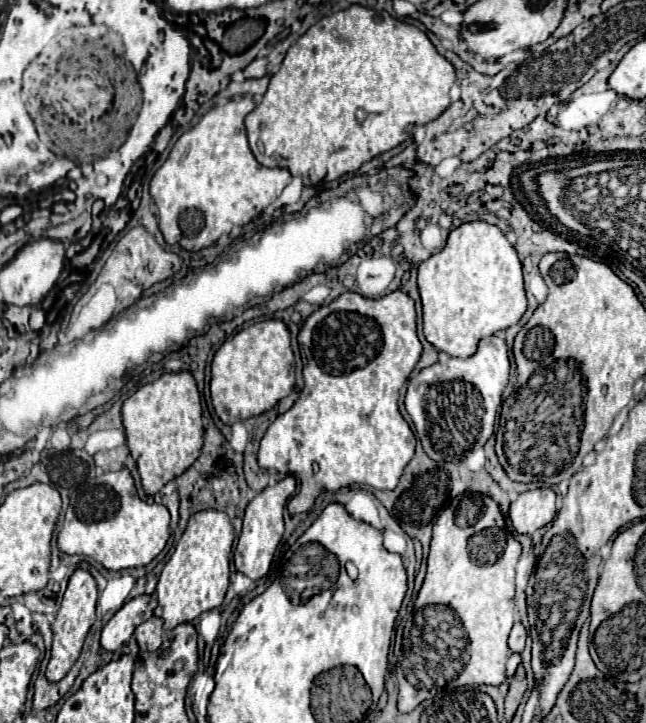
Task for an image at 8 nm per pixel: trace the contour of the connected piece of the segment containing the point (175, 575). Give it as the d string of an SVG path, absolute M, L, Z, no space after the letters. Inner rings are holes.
M203 510L191 516L181 540L169 562L165 564L159 584L157 598L159 606L155 614L163 618L165 630L171 630L183 622L195 620L199 614L213 610L223 604L229 586L229 556L233 550L235 532L225 512Z

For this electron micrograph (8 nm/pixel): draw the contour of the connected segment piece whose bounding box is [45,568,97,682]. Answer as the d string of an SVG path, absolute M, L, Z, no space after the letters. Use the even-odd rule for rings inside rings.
M75 570L73 576L69 578L69 586L65 590L61 608L57 612L57 618L53 622L53 646L51 646L51 660L47 664L47 680L51 682L59 682L69 670L71 666L77 662L85 636L89 632L89 628L95 622L95 602L97 602L97 584L95 578L87 572L87 570Z

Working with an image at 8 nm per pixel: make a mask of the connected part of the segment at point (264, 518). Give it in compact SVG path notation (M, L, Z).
M287 476L285 480L279 480L275 486L269 486L259 496L255 496L245 510L243 532L239 536L239 542L237 542L237 548L233 554L233 562L235 562L235 568L239 572L243 572L245 576L249 576L251 580L263 578L271 568L273 554L275 554L275 550L283 538L283 532L285 532L283 510L287 506L287 500L293 496L295 488L297 488L295 476Z

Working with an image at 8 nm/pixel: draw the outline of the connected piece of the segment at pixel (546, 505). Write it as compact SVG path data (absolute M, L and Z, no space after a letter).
M535 488L529 492L523 492L509 510L513 528L519 534L533 534L535 530L547 526L555 514L557 494L553 488Z

